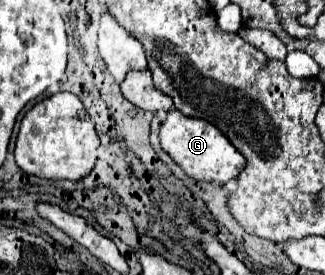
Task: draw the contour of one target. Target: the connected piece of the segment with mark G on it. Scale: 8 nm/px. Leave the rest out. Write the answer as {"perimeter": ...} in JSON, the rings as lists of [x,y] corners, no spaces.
{"perimeter":[[[170,110],[168,118],[160,126],[160,144],[166,154],[194,180],[206,180],[226,184],[236,178],[244,168],[244,156],[230,144],[216,126],[202,118],[188,118],[178,110]]]}

